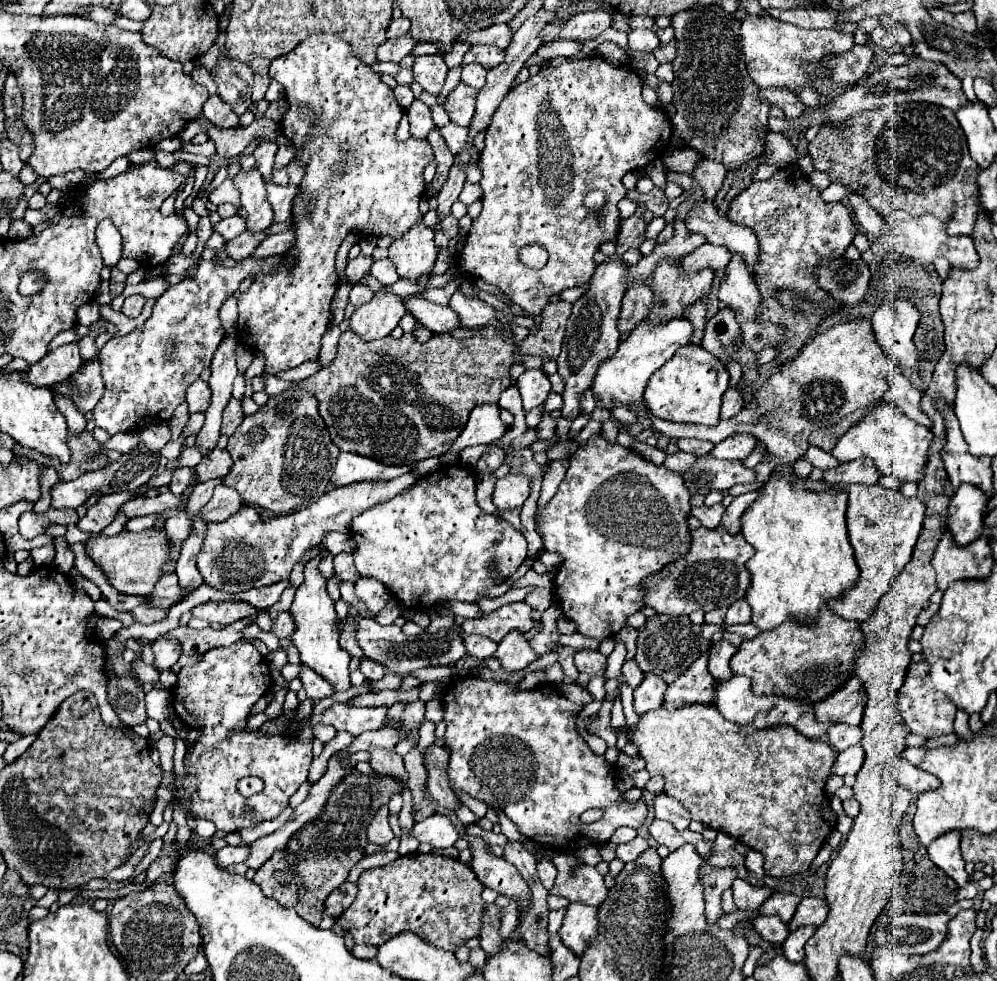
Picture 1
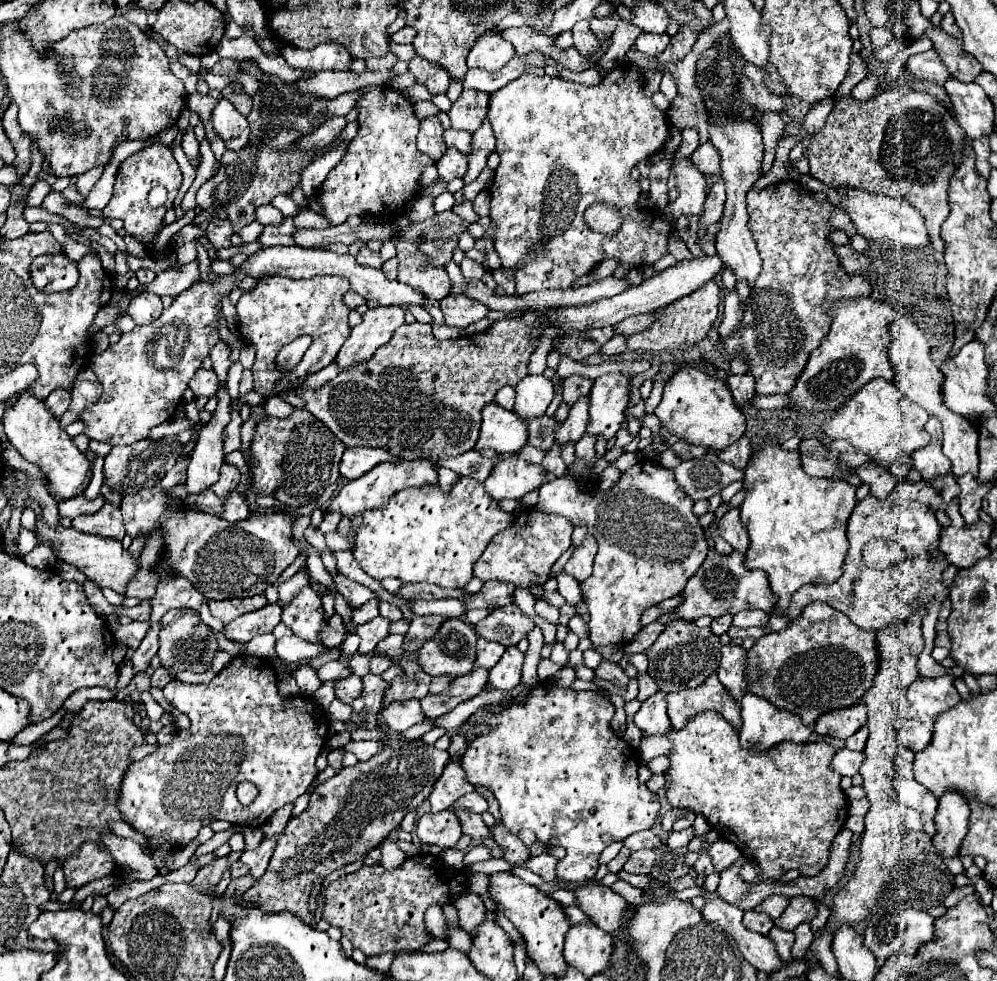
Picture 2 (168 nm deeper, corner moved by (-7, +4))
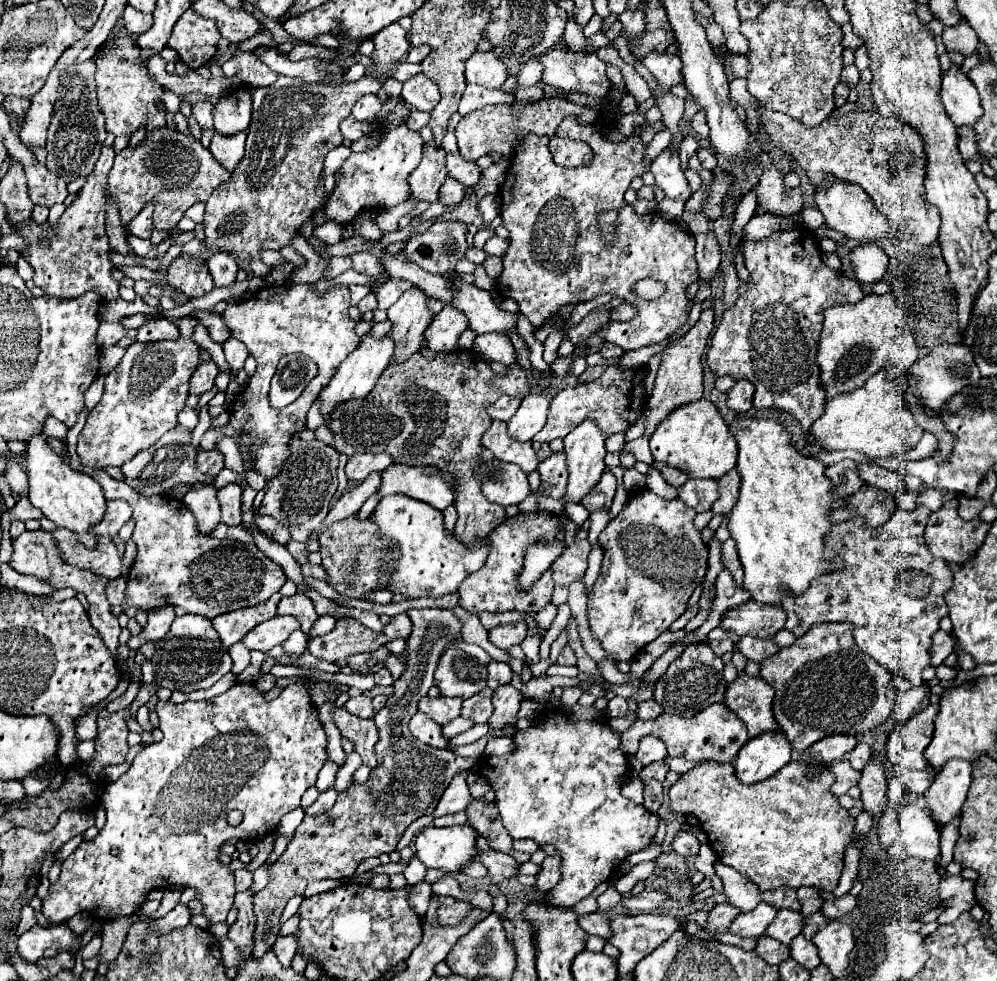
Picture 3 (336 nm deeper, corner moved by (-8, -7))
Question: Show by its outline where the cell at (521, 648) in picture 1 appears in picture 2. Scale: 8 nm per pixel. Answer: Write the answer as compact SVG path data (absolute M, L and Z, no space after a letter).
M511 646L505 650L505 654L501 656L501 660L497 662L495 668L491 668L489 672L489 682L501 690L501 692L509 692L513 690L519 680L521 680L521 666L523 666L523 658L525 654L517 650L517 646Z

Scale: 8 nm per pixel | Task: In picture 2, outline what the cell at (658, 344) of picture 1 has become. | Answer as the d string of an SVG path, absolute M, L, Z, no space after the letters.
M623 374L599 376L589 394L589 424L585 434L611 440L625 420L623 412L627 404L629 378L625 378Z

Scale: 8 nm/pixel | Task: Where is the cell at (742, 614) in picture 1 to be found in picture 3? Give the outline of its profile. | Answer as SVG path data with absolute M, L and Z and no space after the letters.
M742 635L736 647L746 655L746 659L752 659L756 663L760 663L768 655L774 655L780 649L774 643L774 639L760 639L760 637L752 637L752 635Z

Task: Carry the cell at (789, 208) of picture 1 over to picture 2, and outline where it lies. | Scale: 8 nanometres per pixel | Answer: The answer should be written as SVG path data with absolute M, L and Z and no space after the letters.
M783 180L783 182L779 182L779 184L767 186L767 188L761 190L761 192L751 190L751 192L747 194L749 230L751 230L753 240L755 240L755 244L757 244L759 256L761 256L761 260L763 260L763 266L761 266L759 278L755 280L755 286L753 286L753 290L751 290L751 294L749 294L749 298L747 298L747 302L745 302L745 312L743 312L743 320L741 320L741 324L739 324L739 330L735 330L725 342L721 342L721 344L717 346L717 350L719 350L719 354L721 354L723 360L733 360L735 356L739 356L739 358L743 358L743 360L747 362L749 372L751 372L753 378L755 378L755 392L757 392L757 394L789 394L789 392L793 390L797 378L799 378L799 372L803 372L809 354L821 344L823 336L829 332L831 318L827 316L827 308L829 308L833 302L841 300L841 298L859 298L859 296L869 296L869 294L871 294L871 284L869 284L867 278L863 278L863 276L849 276L849 274L839 266L839 258L837 258L837 254L835 254L835 246L829 242L829 234L833 232L833 228L831 228L829 222L827 222L827 220L829 220L829 214L831 214L831 208L833 208L833 204L829 204L827 200L825 200L825 202L815 200L813 194L811 194L805 186L801 186L799 182L795 182L795 180Z

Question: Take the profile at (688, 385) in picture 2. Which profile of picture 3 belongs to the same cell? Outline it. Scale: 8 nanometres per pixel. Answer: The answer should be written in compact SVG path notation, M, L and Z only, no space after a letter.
M698 399L694 403L672 409L652 433L650 451L656 461L676 465L678 469L684 469L690 477L704 479L720 479L724 473L728 473L728 469L736 467L738 459L736 437L716 405L708 399Z

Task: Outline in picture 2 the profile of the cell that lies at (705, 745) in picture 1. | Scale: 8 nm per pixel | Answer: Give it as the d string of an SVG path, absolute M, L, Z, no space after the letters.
M711 710L691 718L683 730L671 730L667 738L673 742L673 752L669 754L671 768L667 770L667 800L675 808L687 806L703 814L721 838L733 842L745 858L759 866L759 882L779 880L787 870L799 870L803 876L817 876L827 866L829 848L833 838L843 830L847 808L847 796L839 786L841 774L829 770L835 756L833 746L827 742L781 742L763 754L753 754L753 750L741 748L733 726Z

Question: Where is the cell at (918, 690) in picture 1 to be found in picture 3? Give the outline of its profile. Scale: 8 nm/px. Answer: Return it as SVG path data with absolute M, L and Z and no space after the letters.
M928 705L914 717L910 717L904 725L898 723L886 743L886 757L890 763L900 765L904 769L924 771L928 763L922 753L930 745L934 731L934 717L938 715L940 705Z

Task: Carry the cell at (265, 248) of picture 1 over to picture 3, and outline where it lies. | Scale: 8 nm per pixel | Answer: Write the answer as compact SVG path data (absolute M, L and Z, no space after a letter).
M436 221L424 233L410 235L400 253L426 273L446 275L448 271L456 271L456 263L464 257L466 249L466 223Z

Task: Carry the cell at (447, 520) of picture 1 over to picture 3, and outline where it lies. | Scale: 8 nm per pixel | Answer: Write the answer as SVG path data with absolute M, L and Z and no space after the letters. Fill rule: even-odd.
M404 495L382 497L374 513L370 515L370 521L378 527L378 535L390 539L400 553L400 557L396 557L394 561L384 561L382 575L388 573L388 589L410 599L456 593L460 583L470 573L478 571L486 563L486 557L490 553L488 537L482 537L472 545L464 545L452 531L446 531L444 517L438 509ZM388 565L392 565L392 571L388 571Z

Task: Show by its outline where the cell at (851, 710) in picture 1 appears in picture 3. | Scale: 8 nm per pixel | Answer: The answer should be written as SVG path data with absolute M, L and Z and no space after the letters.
M830 735L820 741L816 741L810 751L812 751L812 763L814 765L826 765L834 759L844 757L848 751L856 747L856 737L854 735Z

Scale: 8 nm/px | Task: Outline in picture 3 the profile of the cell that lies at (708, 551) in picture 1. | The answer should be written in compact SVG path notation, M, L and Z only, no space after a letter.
M746 601L726 611L720 619L720 627L736 635L774 637L774 633L784 629L784 621L786 613L780 605L762 605L756 601Z

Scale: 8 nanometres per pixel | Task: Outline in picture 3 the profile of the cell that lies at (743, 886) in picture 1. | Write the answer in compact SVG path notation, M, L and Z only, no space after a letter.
M762 935L762 937L756 939L754 953L760 955L760 957L762 957L766 963L770 963L770 965L778 965L780 961L784 961L784 959L790 955L790 947L780 945L780 941Z

